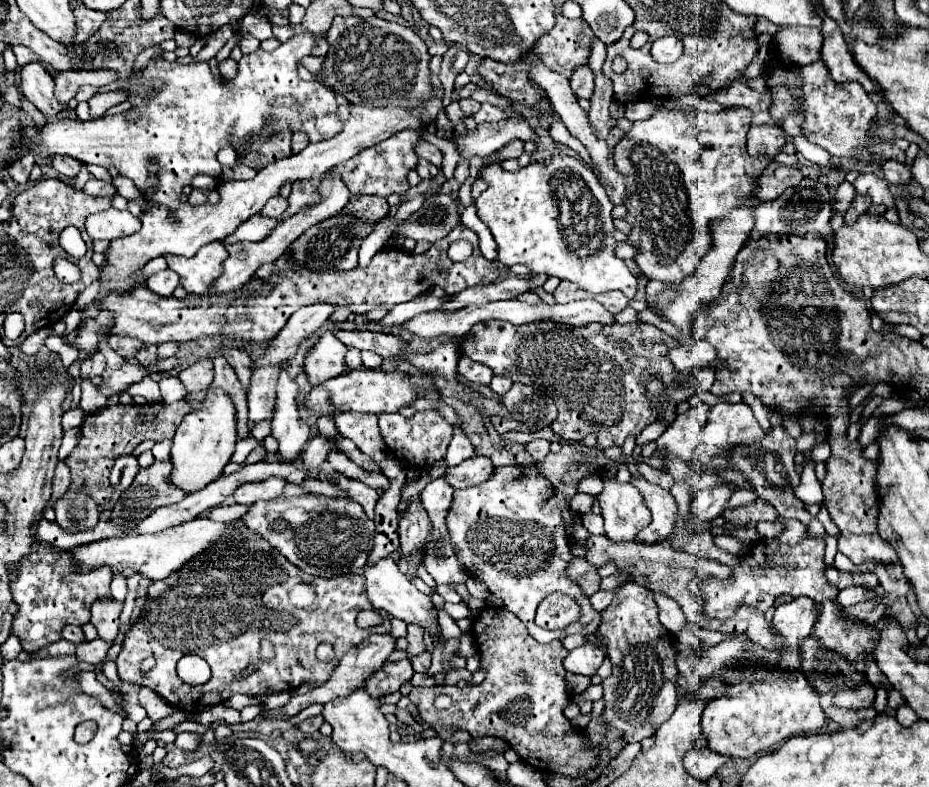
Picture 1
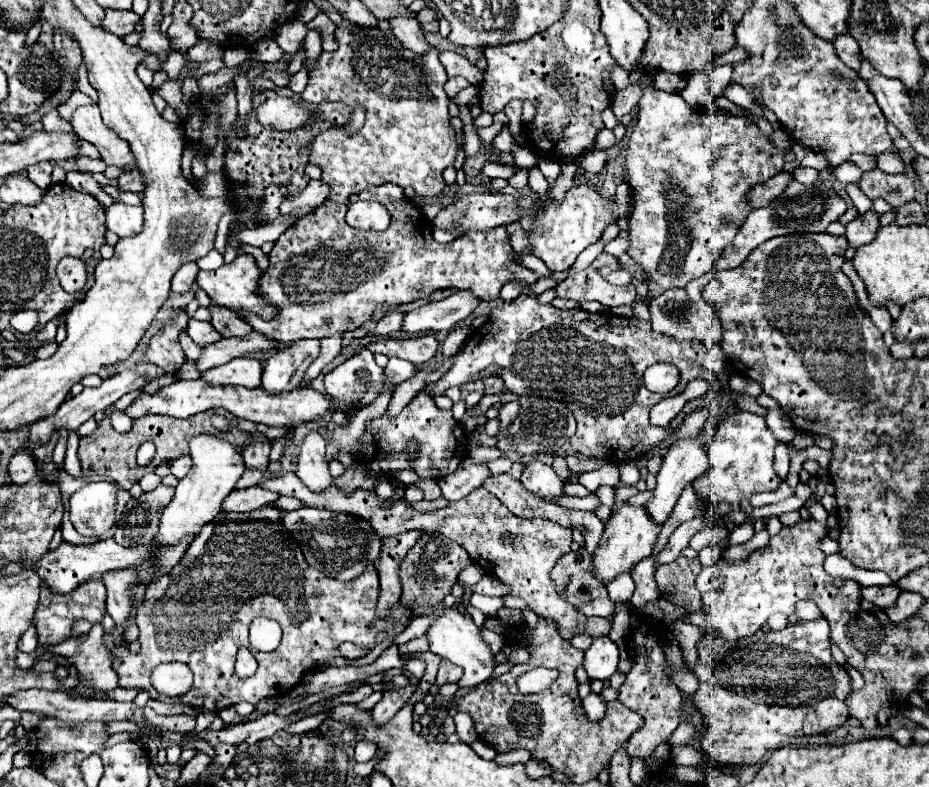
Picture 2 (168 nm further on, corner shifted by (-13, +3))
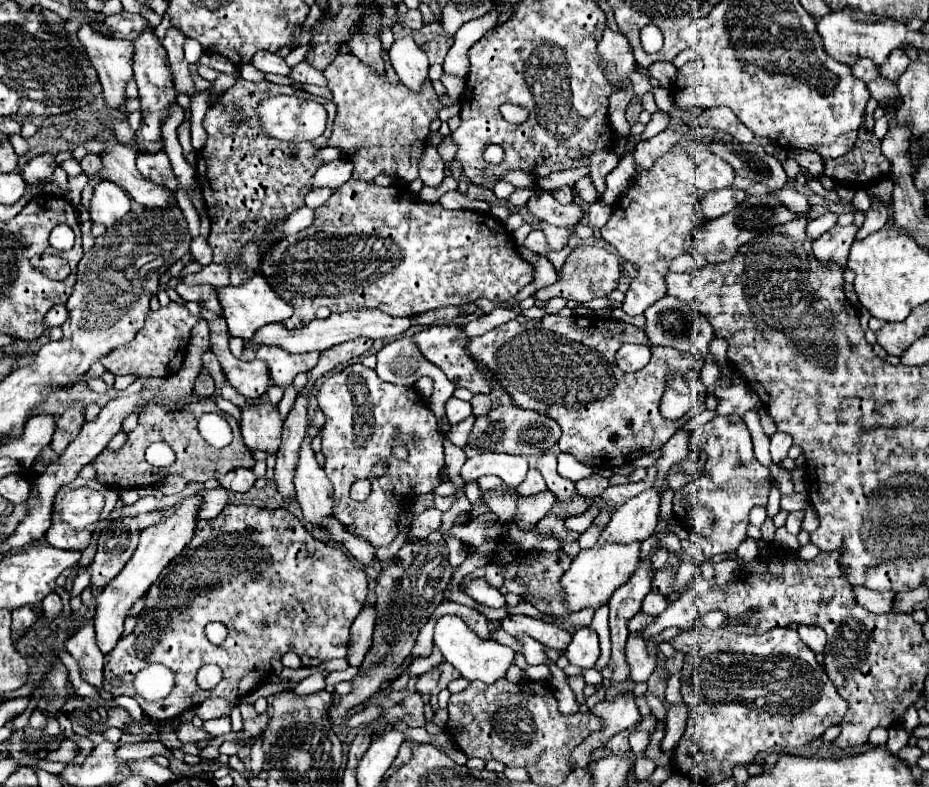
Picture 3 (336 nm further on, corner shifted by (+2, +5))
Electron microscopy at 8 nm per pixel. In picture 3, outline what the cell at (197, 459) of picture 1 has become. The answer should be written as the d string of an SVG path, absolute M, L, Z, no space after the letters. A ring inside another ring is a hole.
M201 491L177 501L173 515L161 519L157 525L151 525L147 529L141 531L139 535L139 545L133 553L133 557L127 561L127 565L123 567L123 571L103 589L103 593L97 597L97 607L95 607L95 633L97 633L97 645L103 653L109 653L115 643L119 641L121 633L123 633L123 621L127 617L129 607L147 593L149 585L153 585L153 581L159 577L159 573L163 571L163 567L177 557L185 545L191 541L193 533L195 533L195 525L197 525L197 513L199 507L203 503L203 495Z

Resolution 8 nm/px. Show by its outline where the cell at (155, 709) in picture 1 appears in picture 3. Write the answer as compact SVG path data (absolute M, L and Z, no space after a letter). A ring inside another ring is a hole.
M108 707L108 717L106 726L116 727L125 732L125 725L131 721L130 714L123 708L110 708Z

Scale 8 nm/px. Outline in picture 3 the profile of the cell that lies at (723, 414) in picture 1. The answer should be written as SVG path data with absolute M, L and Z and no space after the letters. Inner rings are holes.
M717 415L707 425L699 427L691 435L691 449L705 453L705 465L693 483L687 483L675 491L675 519L691 533L705 539L705 557L713 557L715 553L731 553L747 537L749 511L755 505L767 505L771 473L757 461L751 433L739 415Z

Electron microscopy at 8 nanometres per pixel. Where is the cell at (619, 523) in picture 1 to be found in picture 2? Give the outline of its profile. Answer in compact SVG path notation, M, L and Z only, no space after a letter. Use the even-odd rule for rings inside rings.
M622 503L622 507L612 515L612 519L606 523L606 529L600 537L598 549L592 555L592 565L594 565L594 577L600 579L604 585L614 581L622 573L630 573L640 559L646 559L652 555L654 543L658 539L662 525L656 525L644 507L632 507L628 503Z

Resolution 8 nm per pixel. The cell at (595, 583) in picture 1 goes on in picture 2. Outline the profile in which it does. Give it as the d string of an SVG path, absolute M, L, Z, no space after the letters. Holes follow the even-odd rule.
M584 547L570 551L556 561L552 581L556 583L556 591L560 591L560 595L564 595L564 599L568 599L582 615L606 619L612 615L614 603L608 599L606 587L594 579L592 557Z

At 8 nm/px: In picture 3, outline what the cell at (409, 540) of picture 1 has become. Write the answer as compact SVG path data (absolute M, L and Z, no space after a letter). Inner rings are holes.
M419 539L415 543L405 543L397 557L381 567L377 577L377 623L373 633L373 645L359 673L351 679L353 691L341 695L339 705L331 707L329 715L335 723L341 723L347 711L369 699L383 681L393 681L399 675L401 661L411 653L411 647L419 635L419 629L429 621L437 605L443 601L443 591L451 581L453 569L449 565L447 543L433 543L429 539Z

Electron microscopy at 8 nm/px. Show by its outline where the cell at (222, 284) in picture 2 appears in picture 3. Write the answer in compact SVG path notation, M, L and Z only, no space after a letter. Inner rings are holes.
M257 273L253 277L247 277L243 283L239 285L225 285L225 287L217 287L215 289L217 293L217 299L223 307L223 317L227 321L227 327L229 327L229 333L235 335L235 337L243 337L243 339L249 339L253 337L253 333L261 327L261 325L269 325L269 323L279 323L279 321L285 321L287 317L293 315L293 309L289 303L281 301L273 289L269 289L267 281Z

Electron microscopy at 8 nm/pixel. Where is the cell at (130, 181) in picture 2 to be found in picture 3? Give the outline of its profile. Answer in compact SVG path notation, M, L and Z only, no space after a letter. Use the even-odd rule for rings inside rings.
M163 151L141 153L137 159L137 169L147 181L153 181L157 185L165 185L165 181L169 181L169 185L173 185L173 189L177 189L175 175L173 175L169 159Z

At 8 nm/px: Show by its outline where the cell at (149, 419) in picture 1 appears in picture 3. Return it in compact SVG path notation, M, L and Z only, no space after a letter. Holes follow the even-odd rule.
M201 397L201 401L193 401L193 405L187 405L185 409L179 409L177 413L169 413L165 409L161 409L159 405L147 405L141 413L139 413L139 425L127 433L127 441L121 449L113 451L113 449L103 449L101 455L97 455L89 465L95 467L95 479L103 485L109 485L113 489L131 489L131 487L149 487L149 485L159 485L163 481L163 477L167 473L179 473L183 475L187 481L209 481L209 479L219 479L223 477L225 473L229 473L229 469L237 469L237 467L253 467L255 465L255 459L251 457L247 445L243 443L243 437L241 437L241 427L239 423L223 413L215 401L211 397ZM203 413L221 413L227 423L231 425L233 429L233 443L223 447L223 449L217 449L217 447L211 447L197 431L197 421ZM153 441L165 441L167 445L171 445L171 449L175 451L177 459L173 465L169 467L153 467L145 461L143 453L145 449L153 443Z

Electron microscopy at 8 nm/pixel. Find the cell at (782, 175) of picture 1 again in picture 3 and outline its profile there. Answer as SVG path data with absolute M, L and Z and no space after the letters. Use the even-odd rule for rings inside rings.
M721 189L717 193L709 193L709 197L705 197L703 201L703 213L705 217L721 217L729 211L733 211L733 207L737 207L745 197L749 197L747 191L741 189Z

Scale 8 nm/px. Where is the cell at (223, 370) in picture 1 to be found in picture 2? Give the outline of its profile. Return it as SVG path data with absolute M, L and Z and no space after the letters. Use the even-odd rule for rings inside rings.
M252 437L252 445L248 445L242 453L242 459L244 459L244 465L246 469L258 469L258 471L268 471L268 455L270 455L270 445L268 441L266 443L260 443Z

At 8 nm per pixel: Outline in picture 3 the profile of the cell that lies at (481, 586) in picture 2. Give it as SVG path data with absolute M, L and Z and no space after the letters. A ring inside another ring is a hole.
M489 563L485 565L485 575L483 579L487 581L487 585L501 589L503 587L503 577L501 577L501 569L497 569L497 563Z

